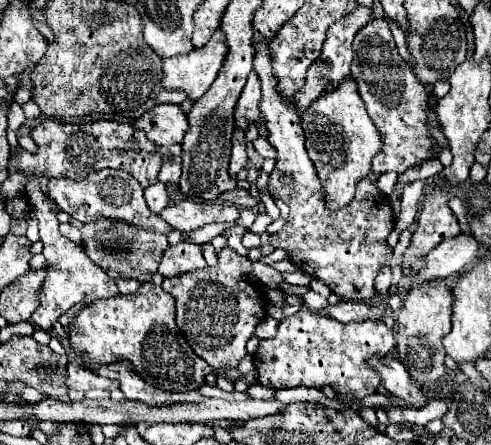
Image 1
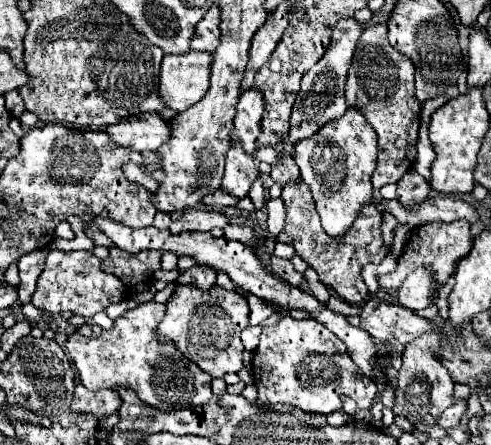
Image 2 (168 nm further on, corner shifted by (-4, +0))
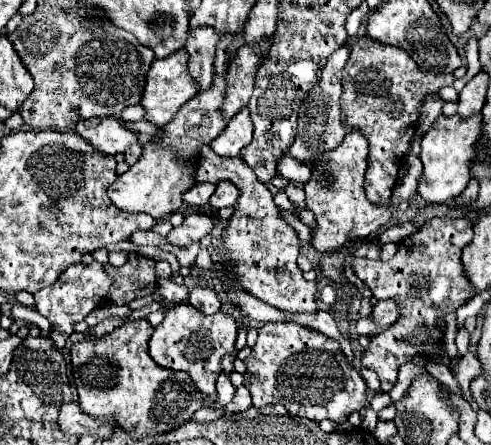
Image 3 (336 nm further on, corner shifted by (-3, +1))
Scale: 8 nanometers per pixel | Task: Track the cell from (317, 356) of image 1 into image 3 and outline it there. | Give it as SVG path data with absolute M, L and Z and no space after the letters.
M266 323L258 329L258 341L244 363L244 387L248 387L256 409L280 403L294 417L344 423L350 413L368 405L368 385L346 363L340 343L298 323Z

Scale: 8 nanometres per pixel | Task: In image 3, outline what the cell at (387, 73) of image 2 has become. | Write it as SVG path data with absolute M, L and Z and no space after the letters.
M360 37L352 43L350 59L342 75L342 123L346 131L362 131L370 143L368 171L366 171L366 197L370 203L388 203L392 187L396 185L402 157L406 155L414 137L414 123L420 115L424 97L436 93L440 87L452 85L454 75L422 73L422 69L400 47Z

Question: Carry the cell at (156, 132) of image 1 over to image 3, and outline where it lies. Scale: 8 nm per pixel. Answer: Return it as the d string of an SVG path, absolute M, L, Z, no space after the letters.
M82 119L76 123L76 135L86 139L96 151L118 155L136 143L136 135L128 131L118 119Z

